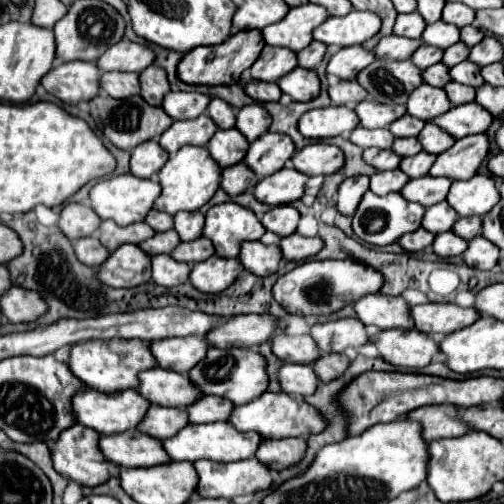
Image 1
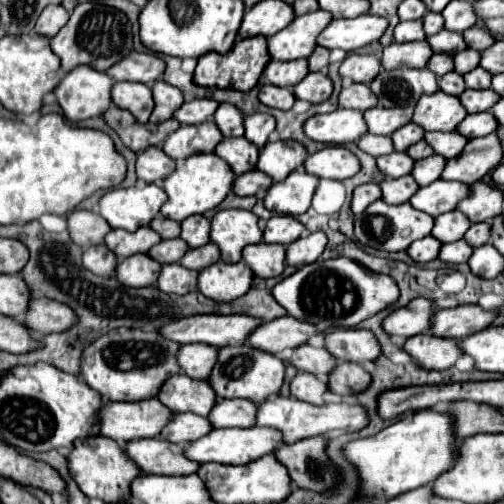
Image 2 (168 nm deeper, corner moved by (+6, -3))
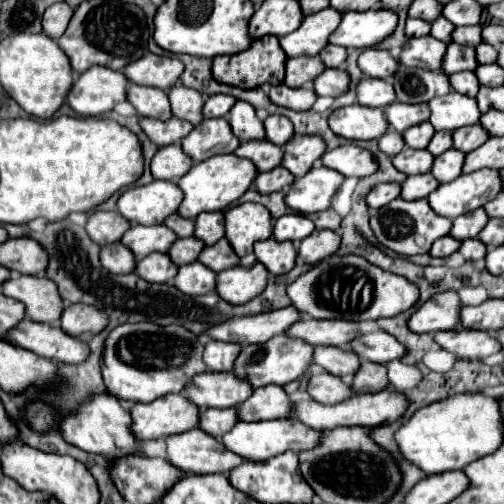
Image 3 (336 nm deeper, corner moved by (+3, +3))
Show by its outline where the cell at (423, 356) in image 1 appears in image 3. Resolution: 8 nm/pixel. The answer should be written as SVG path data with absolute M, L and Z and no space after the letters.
M448 330L436 332L434 340L448 352L458 354L464 360L486 358L500 352L500 342L492 332L482 330Z

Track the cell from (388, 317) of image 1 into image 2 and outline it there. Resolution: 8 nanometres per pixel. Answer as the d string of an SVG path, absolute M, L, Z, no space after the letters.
M415 298L407 306L393 310L385 320L383 320L383 330L389 336L401 336L409 338L421 332L429 332L429 318L433 316L431 312L431 302L427 298Z

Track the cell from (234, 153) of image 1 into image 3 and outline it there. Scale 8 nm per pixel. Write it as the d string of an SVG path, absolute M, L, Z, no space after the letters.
M256 140L256 142L240 144L240 148L236 150L236 156L252 160L258 166L258 172L266 172L280 166L284 150L268 140Z

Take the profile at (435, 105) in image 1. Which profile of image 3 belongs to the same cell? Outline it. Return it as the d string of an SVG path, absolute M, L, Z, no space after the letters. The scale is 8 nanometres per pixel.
M458 92L432 98L428 106L432 110L430 122L436 130L456 130L462 126L478 124L482 116L476 100Z

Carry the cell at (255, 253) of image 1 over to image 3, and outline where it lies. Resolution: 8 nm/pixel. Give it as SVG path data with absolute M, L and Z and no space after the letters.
M274 238L254 244L254 254L272 274L286 274L296 264L296 248L292 242L278 242Z

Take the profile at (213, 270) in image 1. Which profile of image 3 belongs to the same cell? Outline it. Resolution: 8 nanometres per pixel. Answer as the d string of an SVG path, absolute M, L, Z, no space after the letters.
M256 262L254 266L236 266L218 274L216 292L230 304L244 304L260 292L264 292L268 284L268 270L264 264Z

